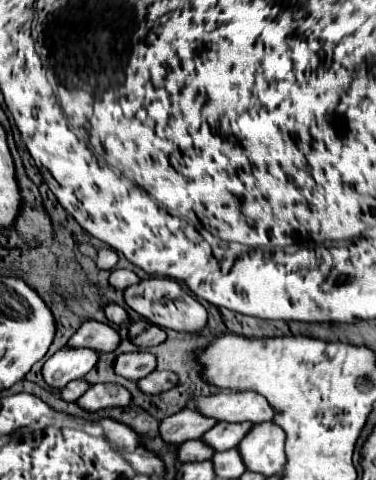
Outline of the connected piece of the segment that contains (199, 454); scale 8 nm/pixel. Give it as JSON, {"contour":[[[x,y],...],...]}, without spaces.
{"contour":[[[194,439],[194,441],[186,441],[182,445],[178,445],[176,449],[176,457],[180,463],[188,463],[188,461],[208,461],[214,455],[212,449],[206,449],[206,445],[202,445],[202,441]]]}

